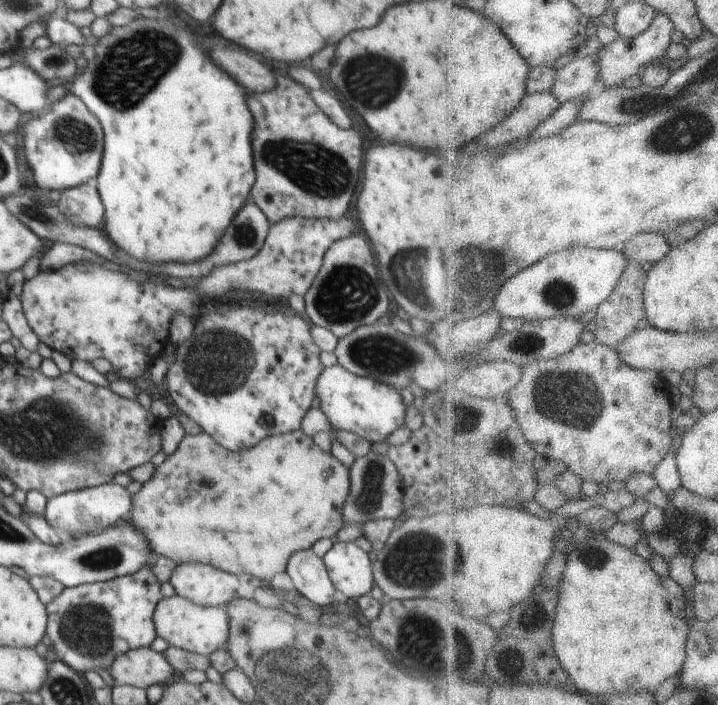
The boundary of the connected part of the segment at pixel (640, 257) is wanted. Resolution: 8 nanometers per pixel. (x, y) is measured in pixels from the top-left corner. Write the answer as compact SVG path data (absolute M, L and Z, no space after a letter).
M640 234L636 240L626 244L624 254L631 261L656 265L672 252L673 246L664 234Z

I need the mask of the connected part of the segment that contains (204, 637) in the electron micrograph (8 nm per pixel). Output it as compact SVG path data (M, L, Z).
M174 594L160 599L153 618L156 634L166 640L170 647L186 650L200 656L209 656L226 646L229 632L229 618L225 607L200 606Z

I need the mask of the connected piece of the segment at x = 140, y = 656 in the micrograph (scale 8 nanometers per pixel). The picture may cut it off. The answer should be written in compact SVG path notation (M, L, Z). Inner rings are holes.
M150 647L134 649L116 656L108 671L115 681L114 686L147 689L152 684L168 682L174 674L174 668L164 658L164 654L154 652Z

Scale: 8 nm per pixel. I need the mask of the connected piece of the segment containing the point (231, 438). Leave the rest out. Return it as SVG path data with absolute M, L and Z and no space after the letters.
M270 301L266 304L266 308L262 306L243 306L236 305L232 308L220 308L220 310L214 310L214 308L208 308L193 321L194 332L192 332L192 338L184 344L176 345L176 351L174 354L175 361L168 366L166 373L166 382L168 382L168 394L172 397L176 406L182 410L182 412L189 416L196 424L200 425L203 432L209 434L214 440L221 444L224 448L231 450L232 452L244 452L253 446L256 446L263 438L268 438L274 435L285 435L291 432L296 432L302 426L302 420L310 407L312 406L312 400L314 400L316 382L318 382L318 376L322 372L323 366L320 363L318 356L321 350L314 344L311 332L314 330L312 323L305 315L296 313L288 302L274 302Z

